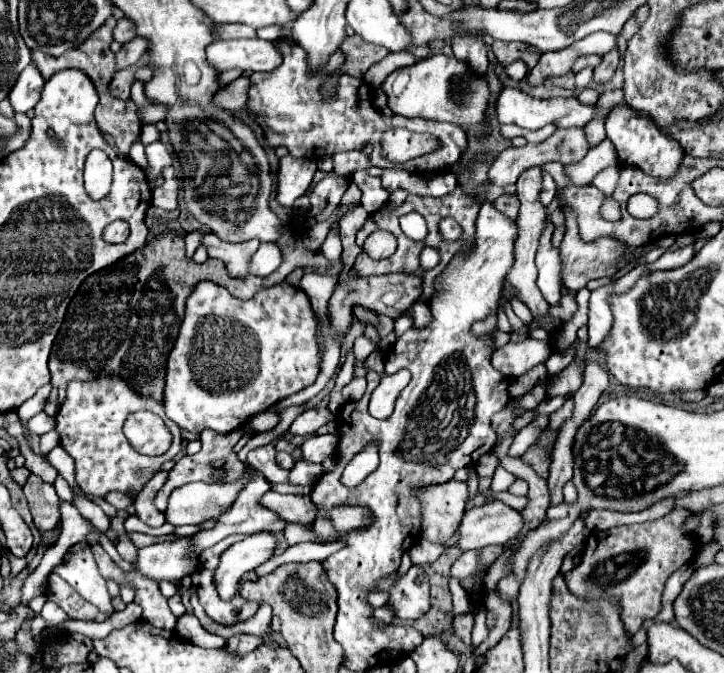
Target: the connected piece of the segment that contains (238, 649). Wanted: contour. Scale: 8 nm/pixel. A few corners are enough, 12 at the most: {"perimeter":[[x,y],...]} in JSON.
{"perimeter":[[239,634],[225,648],[243,656],[263,644],[261,636]]}

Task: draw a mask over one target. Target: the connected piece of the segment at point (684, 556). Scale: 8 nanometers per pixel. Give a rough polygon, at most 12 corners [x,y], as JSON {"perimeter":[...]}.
{"perimeter":[[689,510],[593,532],[565,574],[635,634],[697,552]]}

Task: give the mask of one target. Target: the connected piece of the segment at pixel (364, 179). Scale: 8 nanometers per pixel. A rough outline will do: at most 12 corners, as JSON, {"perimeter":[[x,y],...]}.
{"perimeter":[[353,174],[363,192],[361,206],[369,214],[387,204],[389,192],[381,178]]}

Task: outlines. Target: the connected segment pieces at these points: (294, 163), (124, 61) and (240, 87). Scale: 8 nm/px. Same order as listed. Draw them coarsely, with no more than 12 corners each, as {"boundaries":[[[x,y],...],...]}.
{"boundaries":[[[281,158],[277,174],[279,204],[309,190],[317,160]],[[139,38],[123,44],[115,54],[115,68],[137,64],[147,40]],[[249,74],[231,82],[217,104],[247,116]]]}

